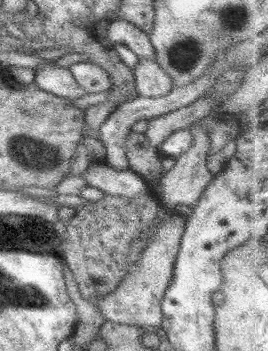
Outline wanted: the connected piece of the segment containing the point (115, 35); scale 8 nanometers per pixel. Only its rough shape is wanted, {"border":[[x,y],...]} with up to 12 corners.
{"border":[[127,20],[106,29],[112,46],[126,46],[137,58],[156,58],[149,35]]}

